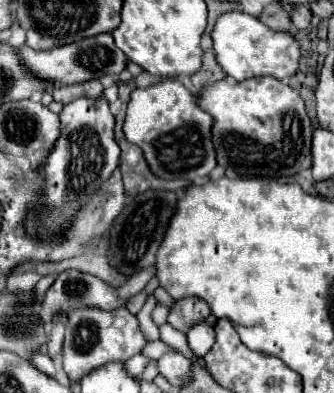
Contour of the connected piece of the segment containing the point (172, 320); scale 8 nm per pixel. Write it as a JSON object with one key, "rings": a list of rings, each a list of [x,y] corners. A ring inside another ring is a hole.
{"rings":[[[186,297],[184,301],[176,301],[170,315],[168,315],[168,323],[186,333],[190,327],[194,327],[196,323],[206,321],[210,315],[210,309],[204,305],[204,301],[196,301],[192,297]]]}

